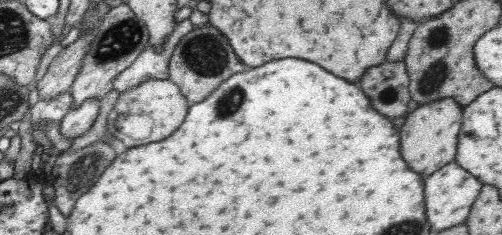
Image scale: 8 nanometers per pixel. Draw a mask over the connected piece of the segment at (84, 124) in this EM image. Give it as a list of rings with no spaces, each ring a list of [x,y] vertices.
[[[89,99],[81,108],[67,112],[59,122],[59,133],[71,142],[83,136],[95,124],[97,114],[99,114],[99,104],[97,99]]]

